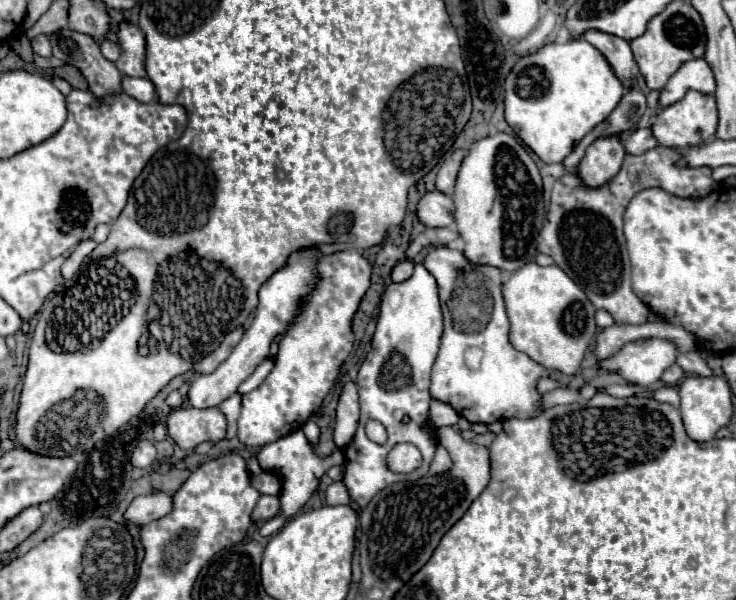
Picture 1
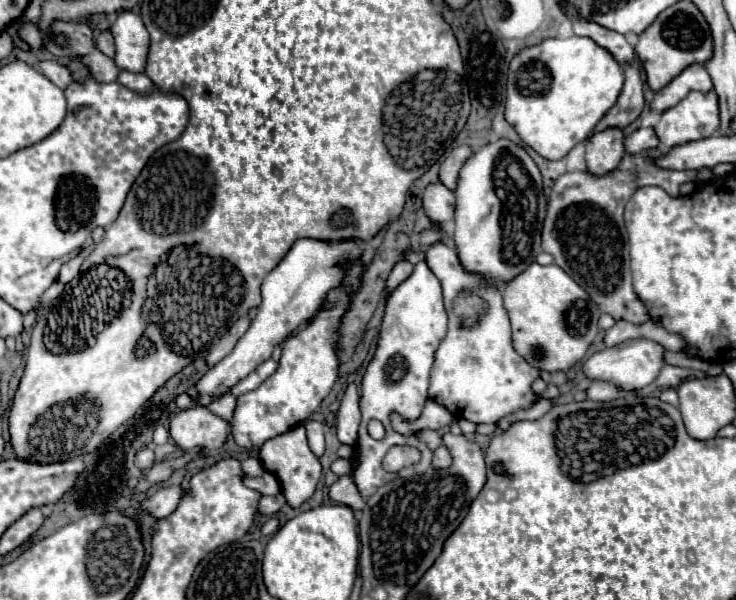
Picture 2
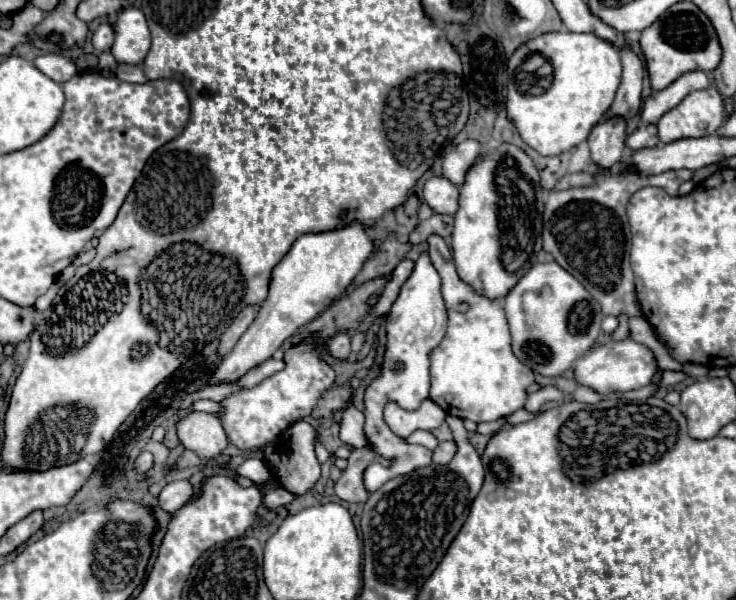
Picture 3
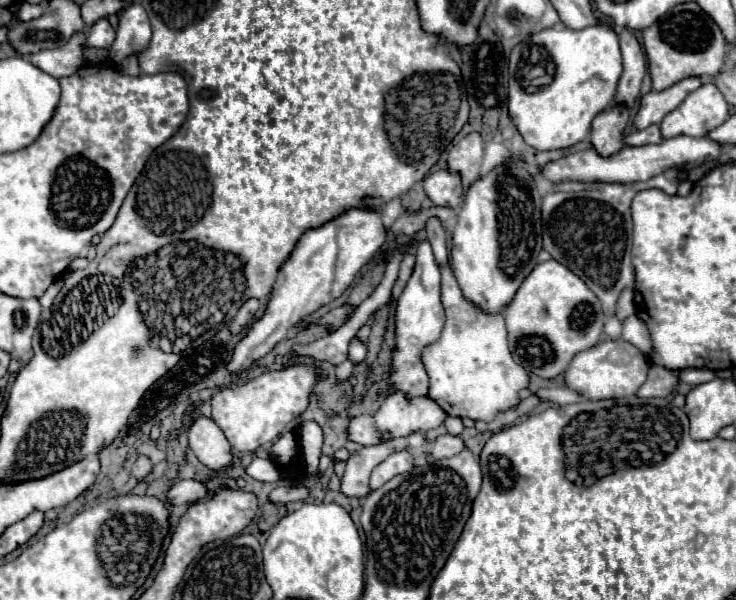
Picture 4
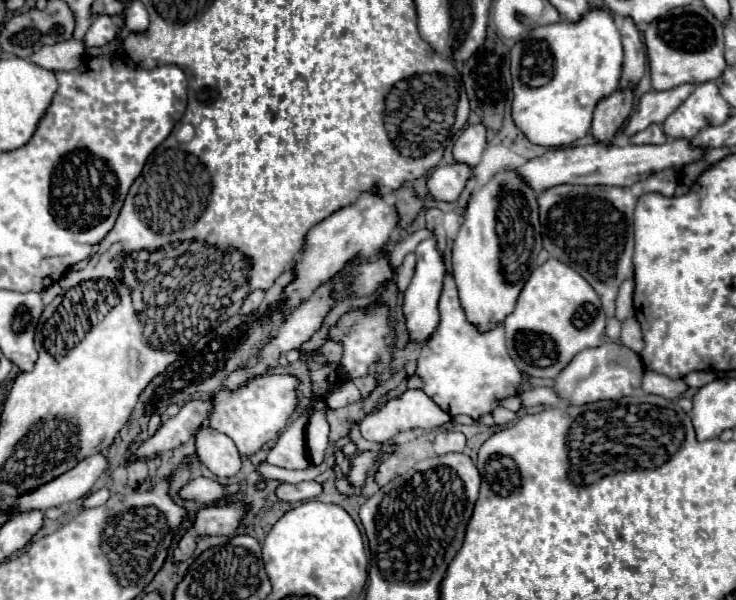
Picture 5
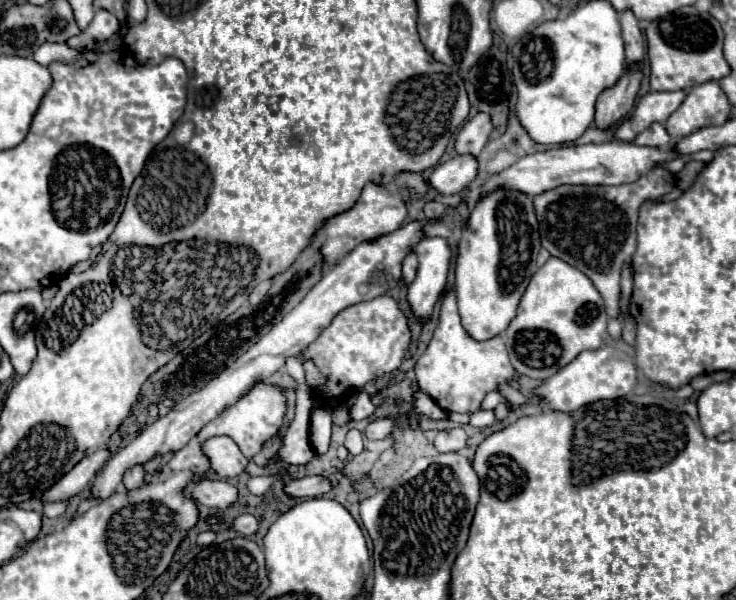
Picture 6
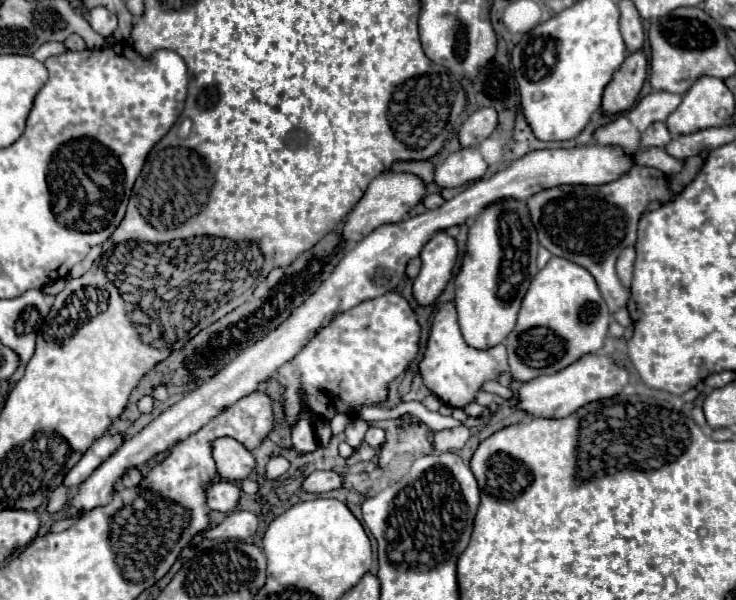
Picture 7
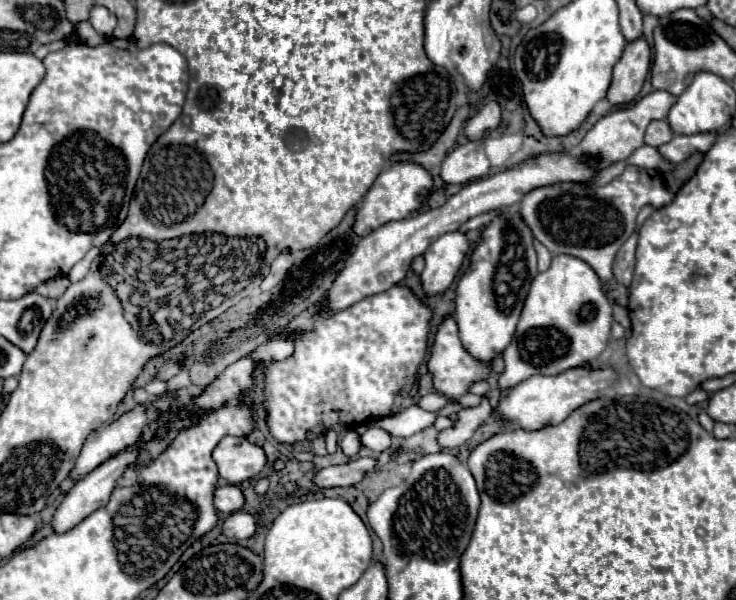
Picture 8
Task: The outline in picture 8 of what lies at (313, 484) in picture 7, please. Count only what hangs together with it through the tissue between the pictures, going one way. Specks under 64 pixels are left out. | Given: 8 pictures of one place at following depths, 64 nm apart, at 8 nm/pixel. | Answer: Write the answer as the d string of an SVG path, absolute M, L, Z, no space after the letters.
M366 456L366 458L358 458L358 460L348 460L346 464L338 464L338 466L328 466L324 470L320 470L314 478L314 482L320 488L330 488L330 486L354 486L358 484L374 466L378 464L378 460L374 456Z

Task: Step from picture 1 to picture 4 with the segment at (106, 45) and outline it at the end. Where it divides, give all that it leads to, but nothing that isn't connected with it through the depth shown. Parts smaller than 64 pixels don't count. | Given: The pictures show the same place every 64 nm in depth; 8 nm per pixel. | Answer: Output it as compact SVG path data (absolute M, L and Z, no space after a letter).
M102 18L102 20L98 20L98 22L90 28L86 42L88 42L88 46L92 46L92 48L110 48L112 42L114 42L114 36L116 36L114 28L110 26L110 22L108 22L106 18Z

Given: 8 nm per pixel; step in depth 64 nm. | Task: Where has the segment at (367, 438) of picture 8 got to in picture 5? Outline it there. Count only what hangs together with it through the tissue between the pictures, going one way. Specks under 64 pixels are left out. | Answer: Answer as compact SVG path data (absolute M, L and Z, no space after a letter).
M408 390L398 398L389 399L377 411L368 415L368 418L364 418L360 424L360 430L362 430L362 436L370 442L388 442L392 436L396 436L406 428L434 430L446 422L450 422L450 414L446 414L434 400L430 400L422 390Z

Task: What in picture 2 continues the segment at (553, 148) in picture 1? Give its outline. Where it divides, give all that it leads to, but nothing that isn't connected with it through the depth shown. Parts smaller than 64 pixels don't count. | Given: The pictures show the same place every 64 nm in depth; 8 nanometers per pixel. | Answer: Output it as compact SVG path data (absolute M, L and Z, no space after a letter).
M570 36L570 38L546 38L536 46L528 46L518 52L508 68L506 86L506 122L512 124L518 136L548 160L560 160L578 142L588 138L602 116L612 108L620 88L624 84L624 72L618 60L592 38Z

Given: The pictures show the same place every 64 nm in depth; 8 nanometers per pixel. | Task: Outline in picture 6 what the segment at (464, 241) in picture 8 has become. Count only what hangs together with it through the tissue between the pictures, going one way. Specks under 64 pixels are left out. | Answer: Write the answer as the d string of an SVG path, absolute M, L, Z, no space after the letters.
M434 236L424 238L414 252L418 256L420 266L414 282L408 286L408 302L414 314L420 320L426 320L432 314L436 300L446 288L452 250L446 238Z

